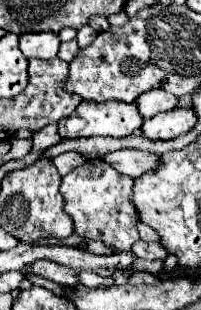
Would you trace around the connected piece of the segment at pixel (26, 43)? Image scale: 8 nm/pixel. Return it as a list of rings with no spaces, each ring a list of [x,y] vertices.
[[[53,32],[23,34],[19,36],[19,48],[27,58],[51,60],[57,56],[57,50],[59,50],[59,34],[53,34]]]

